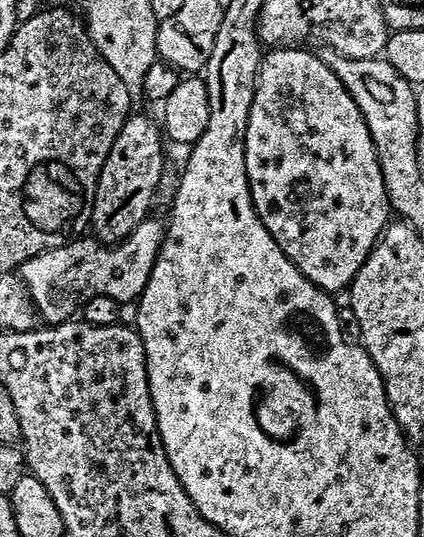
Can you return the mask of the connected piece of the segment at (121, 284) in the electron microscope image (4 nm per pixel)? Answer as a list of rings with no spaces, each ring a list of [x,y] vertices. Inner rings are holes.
[[[149,218],[120,244],[103,244],[95,238],[73,238],[49,252],[38,254],[20,265],[18,275],[27,287],[39,319],[45,325],[73,319],[90,298],[105,296],[121,302],[139,300],[164,241],[163,219]]]

